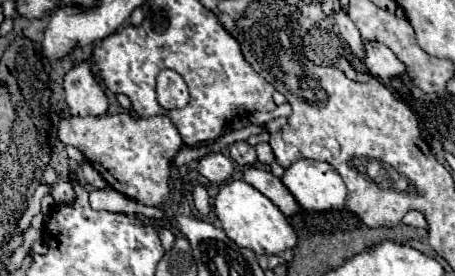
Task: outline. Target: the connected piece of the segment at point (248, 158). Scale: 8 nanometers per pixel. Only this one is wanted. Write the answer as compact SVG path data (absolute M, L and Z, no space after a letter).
M235 142L229 150L231 150L231 158L233 158L239 166L253 166L253 164L257 162L255 148L249 146L247 142Z

